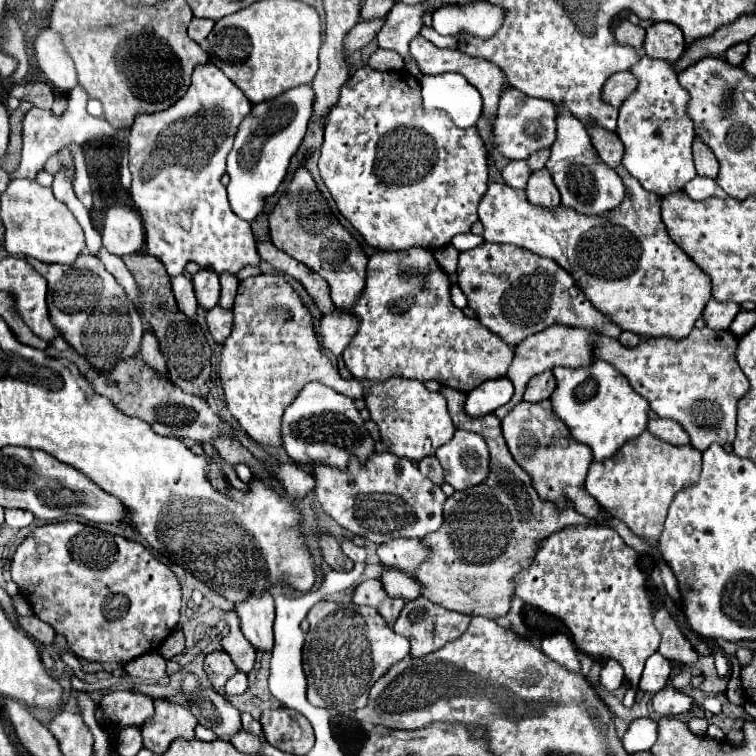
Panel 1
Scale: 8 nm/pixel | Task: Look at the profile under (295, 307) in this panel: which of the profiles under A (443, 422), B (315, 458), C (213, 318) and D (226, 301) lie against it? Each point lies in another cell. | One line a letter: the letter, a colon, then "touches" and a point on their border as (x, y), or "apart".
A: touches (364, 388)
B: touches (297, 395)
C: touches (231, 327)
D: touches (235, 295)

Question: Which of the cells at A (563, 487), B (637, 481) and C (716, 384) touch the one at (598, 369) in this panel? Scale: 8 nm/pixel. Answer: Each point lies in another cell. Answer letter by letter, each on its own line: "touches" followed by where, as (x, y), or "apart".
A: touches (576, 439)
B: touches (620, 447)
C: touches (627, 380)

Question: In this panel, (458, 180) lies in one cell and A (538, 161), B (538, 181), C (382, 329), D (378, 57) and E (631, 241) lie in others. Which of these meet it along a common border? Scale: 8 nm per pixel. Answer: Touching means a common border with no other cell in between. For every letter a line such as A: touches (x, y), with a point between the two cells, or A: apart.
A: apart
B: apart
C: touches (406, 250)
D: touches (384, 70)
E: touches (479, 201)

